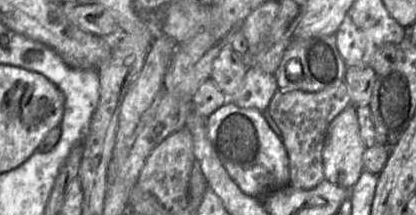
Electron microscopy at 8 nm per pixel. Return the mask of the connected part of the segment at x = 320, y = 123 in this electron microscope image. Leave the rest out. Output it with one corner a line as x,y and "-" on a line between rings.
344,80
317,93
297,90
275,93
267,110
282,134
282,142
289,159
291,186
310,190
324,180
323,149
328,127
351,104

